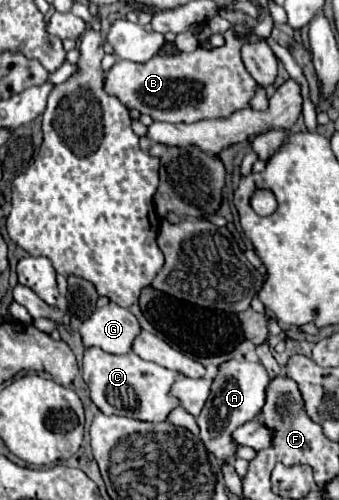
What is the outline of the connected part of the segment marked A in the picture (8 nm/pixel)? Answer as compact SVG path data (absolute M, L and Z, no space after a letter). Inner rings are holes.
M229 360L219 368L219 376L213 382L211 388L211 396L205 404L205 408L201 410L201 414L197 416L197 424L201 428L201 440L207 446L207 450L213 450L213 454L227 464L235 462L235 452L239 448L239 444L231 438L233 430L237 430L239 426L243 426L245 422L253 420L259 410L263 408L265 402L265 388L267 382L271 378L267 376L265 368L257 362L247 362L247 360Z

